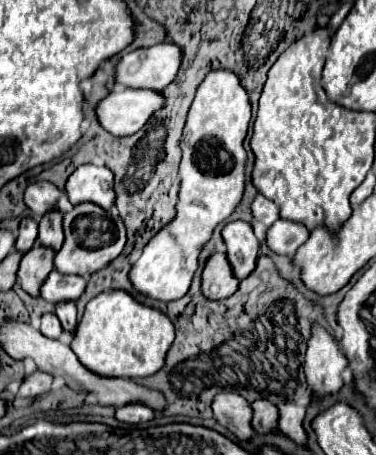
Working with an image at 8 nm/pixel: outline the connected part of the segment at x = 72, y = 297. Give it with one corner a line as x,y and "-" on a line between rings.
51,271
47,281
41,287
41,297
49,303
57,301
77,301
85,291
87,279
77,275
63,275
59,271

